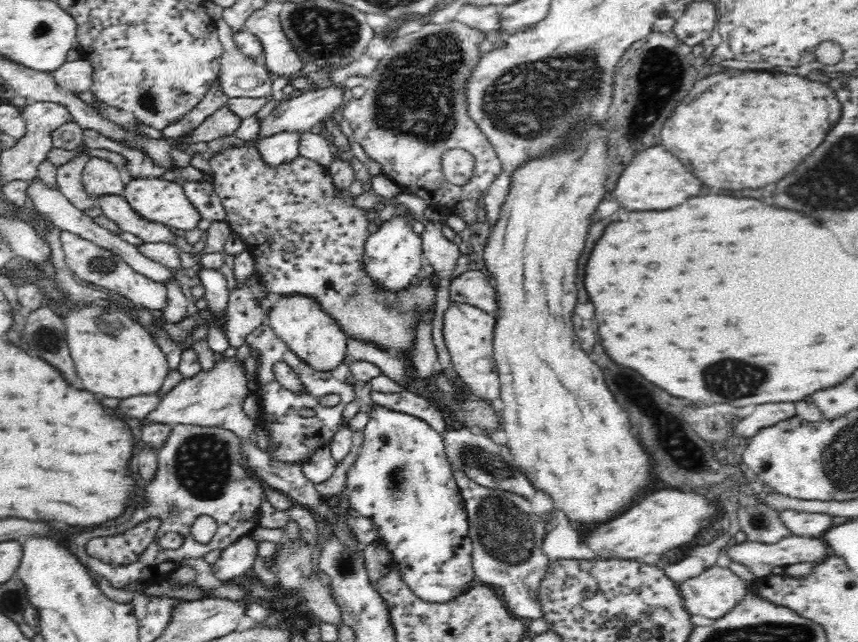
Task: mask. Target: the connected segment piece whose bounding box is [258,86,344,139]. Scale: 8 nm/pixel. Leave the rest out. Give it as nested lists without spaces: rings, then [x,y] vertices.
[[[334,86],[307,91],[279,103],[262,120],[260,137],[282,131],[308,131],[316,124],[323,124],[326,118],[344,106],[344,90]]]

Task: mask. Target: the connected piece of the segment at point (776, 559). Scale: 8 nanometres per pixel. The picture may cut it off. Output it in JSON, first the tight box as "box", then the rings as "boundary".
{"box":[726,535,836,578],"boundary":[[[798,535],[782,538],[782,540],[776,542],[776,544],[760,544],[759,542],[746,540],[745,542],[728,546],[726,554],[730,560],[737,561],[748,567],[756,578],[771,575],[772,569],[776,568],[776,566],[786,567],[792,564],[799,564],[800,562],[818,564],[826,561],[830,556],[836,556],[836,554],[833,554],[832,552],[832,547],[830,547],[822,537],[808,538]]]}

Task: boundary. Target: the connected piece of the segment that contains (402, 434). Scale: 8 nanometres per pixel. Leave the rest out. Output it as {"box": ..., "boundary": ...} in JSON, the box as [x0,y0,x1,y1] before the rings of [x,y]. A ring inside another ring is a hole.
{"box":[347,403,476,603],"boundary":[[[378,403],[370,408],[368,418],[368,425],[363,430],[364,441],[347,472],[350,507],[355,514],[371,518],[380,527],[378,542],[390,552],[391,567],[402,572],[404,581],[418,597],[441,603],[453,599],[472,586],[476,579],[467,510],[444,452],[443,436],[427,420]]]}

